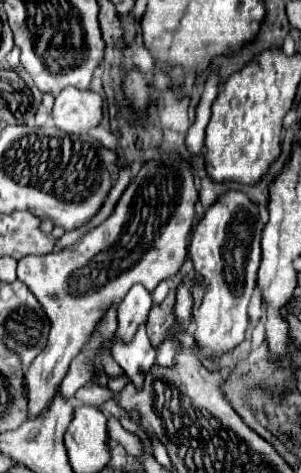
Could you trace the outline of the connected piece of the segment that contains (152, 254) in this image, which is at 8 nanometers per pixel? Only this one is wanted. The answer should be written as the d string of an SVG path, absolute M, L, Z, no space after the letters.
M163 151L161 157L141 165L111 217L83 235L77 247L43 257L31 255L19 261L19 281L29 287L51 321L49 341L23 377L27 419L37 419L49 409L67 375L69 363L87 343L95 321L111 303L119 303L135 283L153 291L161 281L179 273L187 257L187 237L195 219L197 201L199 193L191 161L183 159L177 151Z

